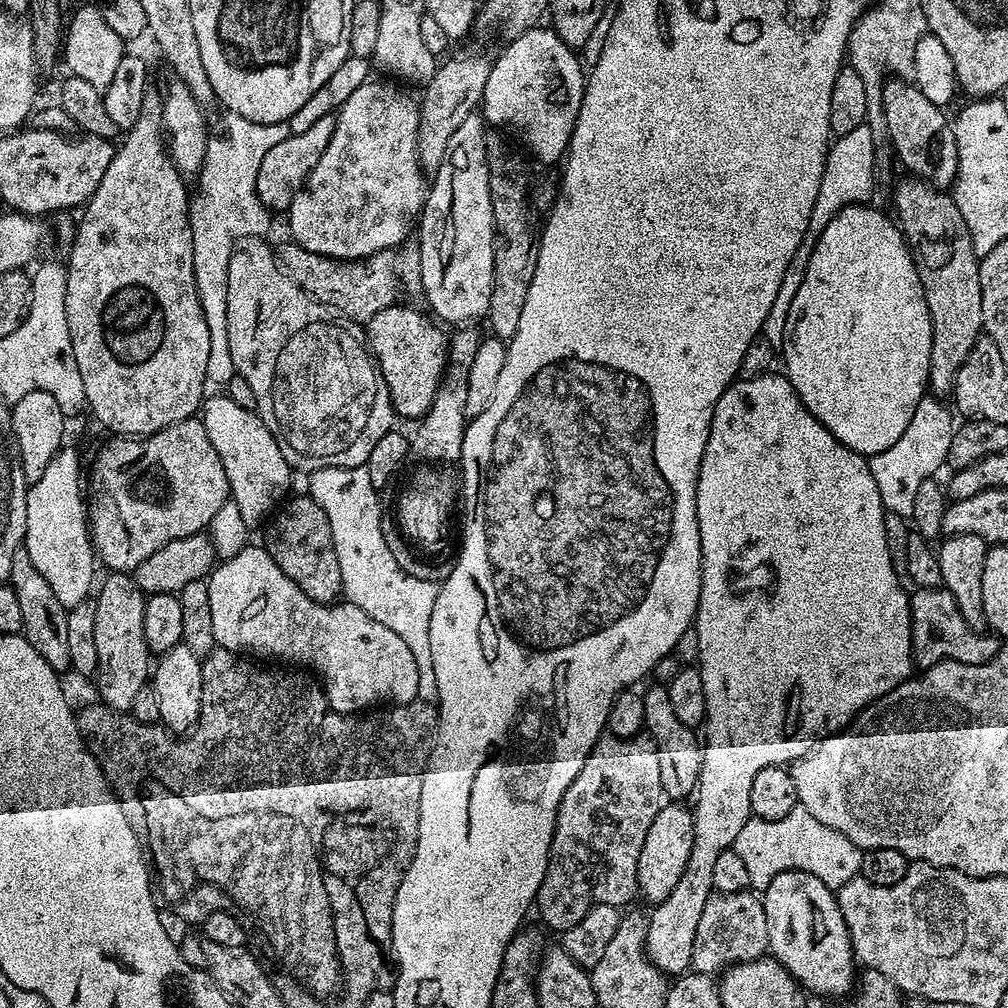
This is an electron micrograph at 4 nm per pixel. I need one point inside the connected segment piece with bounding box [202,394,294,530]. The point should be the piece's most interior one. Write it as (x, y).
(258, 475)

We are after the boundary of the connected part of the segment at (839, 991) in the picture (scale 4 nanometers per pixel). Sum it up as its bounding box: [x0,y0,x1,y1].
[762,872,854,997]

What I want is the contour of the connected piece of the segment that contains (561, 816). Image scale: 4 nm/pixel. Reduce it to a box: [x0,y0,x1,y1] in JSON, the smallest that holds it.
[534,734,666,934]

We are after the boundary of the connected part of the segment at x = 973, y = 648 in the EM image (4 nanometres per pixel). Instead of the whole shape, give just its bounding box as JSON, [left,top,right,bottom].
[908,586,1001,670]

